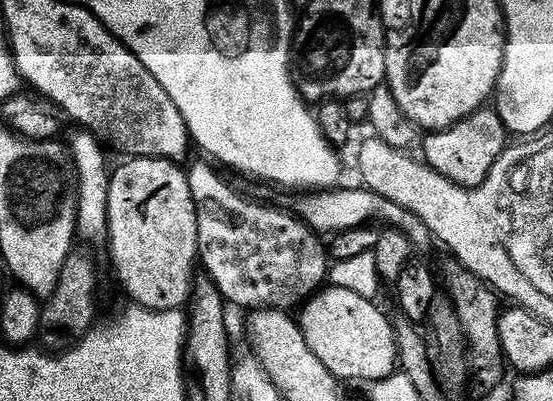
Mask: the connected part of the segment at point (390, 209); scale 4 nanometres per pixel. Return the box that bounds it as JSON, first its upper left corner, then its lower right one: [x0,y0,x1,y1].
[298,186,435,254]

